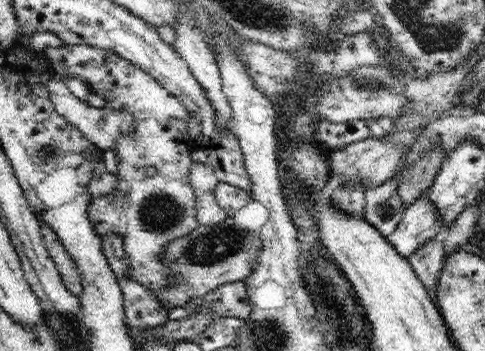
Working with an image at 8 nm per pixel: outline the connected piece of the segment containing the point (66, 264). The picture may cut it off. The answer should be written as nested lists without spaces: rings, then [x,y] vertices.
[[[41,224],[41,226],[40,233],[42,233],[44,245],[59,269],[61,280],[70,293],[80,296],[83,287],[82,277],[80,277],[80,272],[78,272],[77,264],[66,251],[66,248],[62,245],[60,238],[54,233],[54,230],[46,224]]]

